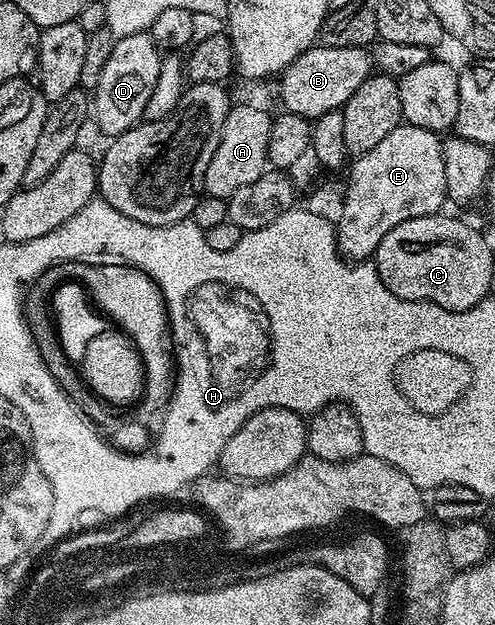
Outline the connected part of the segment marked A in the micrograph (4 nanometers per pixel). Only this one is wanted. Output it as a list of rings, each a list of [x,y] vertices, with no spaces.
[[[233,104],[226,115],[226,123],[222,127],[222,139],[218,139],[218,151],[214,151],[214,159],[210,159],[210,167],[206,167],[203,192],[210,197],[227,198],[234,195],[246,183],[254,183],[269,168],[268,148],[270,147],[270,127],[273,114],[259,109],[256,105]]]

